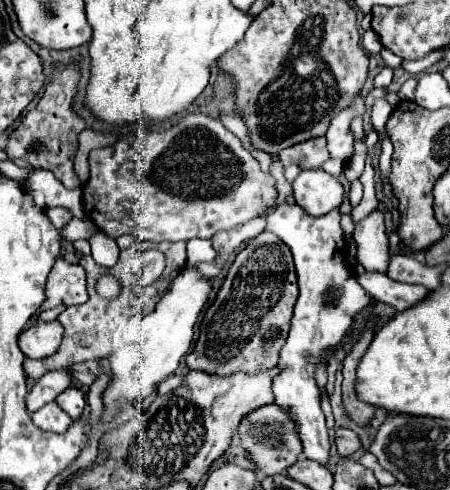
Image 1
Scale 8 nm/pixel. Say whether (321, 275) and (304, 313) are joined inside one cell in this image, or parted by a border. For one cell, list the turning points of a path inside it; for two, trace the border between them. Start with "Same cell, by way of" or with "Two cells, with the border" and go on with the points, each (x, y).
Same cell, by way of (314, 294)

